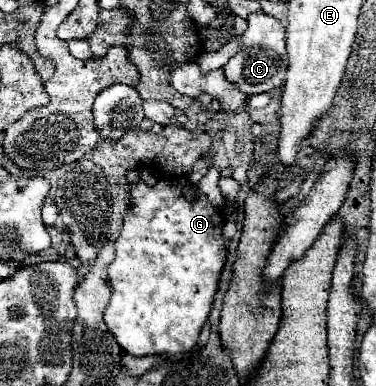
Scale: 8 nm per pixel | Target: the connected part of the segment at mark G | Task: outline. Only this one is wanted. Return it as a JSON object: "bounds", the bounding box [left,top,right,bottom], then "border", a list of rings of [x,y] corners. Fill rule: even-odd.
{"bounds":[104,181,226,355],"border":[[[144,181],[130,185],[132,211],[126,215],[120,237],[116,239],[116,259],[108,267],[112,283],[112,299],[104,311],[104,321],[120,347],[134,355],[184,355],[194,349],[204,321],[218,289],[218,277],[224,267],[226,255],[222,253],[222,225],[224,217],[214,209],[206,195],[200,193],[198,201],[190,203],[182,197],[182,189],[170,181],[160,181],[148,187]]]}

